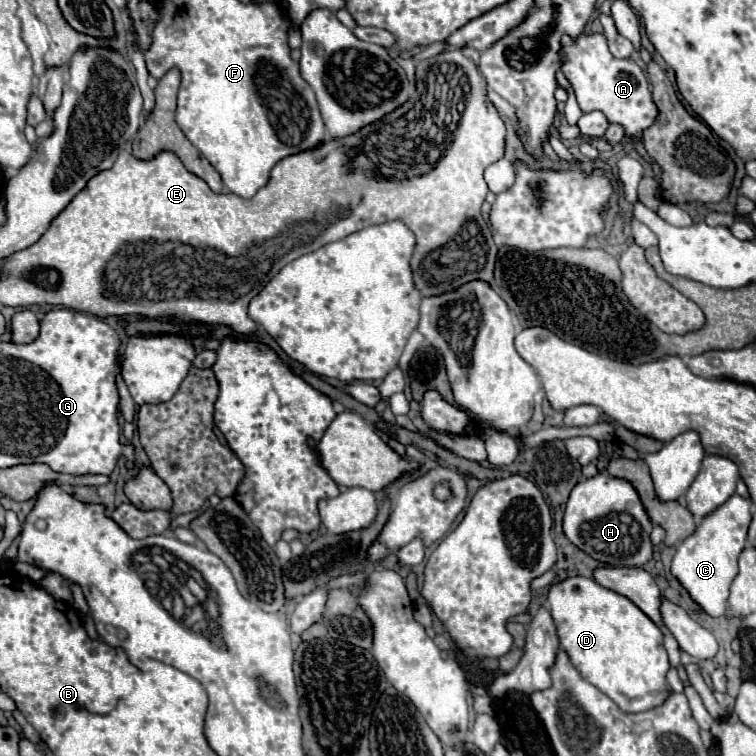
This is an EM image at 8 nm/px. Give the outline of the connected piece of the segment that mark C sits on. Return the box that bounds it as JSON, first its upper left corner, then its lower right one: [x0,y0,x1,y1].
[670,495,750,617]

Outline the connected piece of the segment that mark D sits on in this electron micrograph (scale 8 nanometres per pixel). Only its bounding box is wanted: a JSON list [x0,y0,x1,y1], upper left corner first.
[548,577,670,711]

